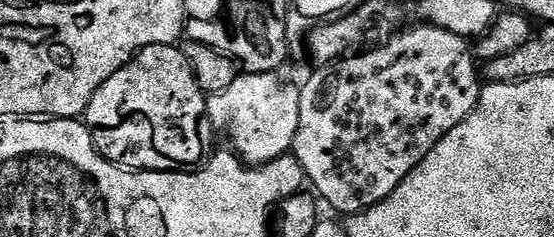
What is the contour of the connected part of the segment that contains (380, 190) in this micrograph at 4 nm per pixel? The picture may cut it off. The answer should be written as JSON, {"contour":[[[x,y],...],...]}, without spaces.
{"contour":[[[414,23],[411,29],[403,28],[390,40],[381,42],[377,47],[367,48],[357,55],[343,57],[341,61],[336,61],[333,65],[324,65],[315,70],[315,73],[300,85],[302,90],[300,127],[296,131],[292,155],[303,168],[305,180],[310,185],[314,184],[313,192],[319,198],[322,196],[336,212],[342,213],[338,215],[363,213],[365,209],[371,209],[376,203],[388,199],[388,195],[392,195],[392,191],[396,191],[396,187],[400,187],[400,183],[404,183],[404,179],[408,179],[410,172],[425,159],[428,151],[432,151],[432,147],[436,147],[436,143],[440,143],[440,139],[444,139],[444,135],[448,135],[448,131],[452,131],[452,127],[456,127],[456,123],[464,123],[464,119],[468,119],[468,115],[476,107],[478,97],[483,90],[483,86],[478,85],[480,65],[474,56],[471,42],[467,38],[457,37],[429,23]]]}

